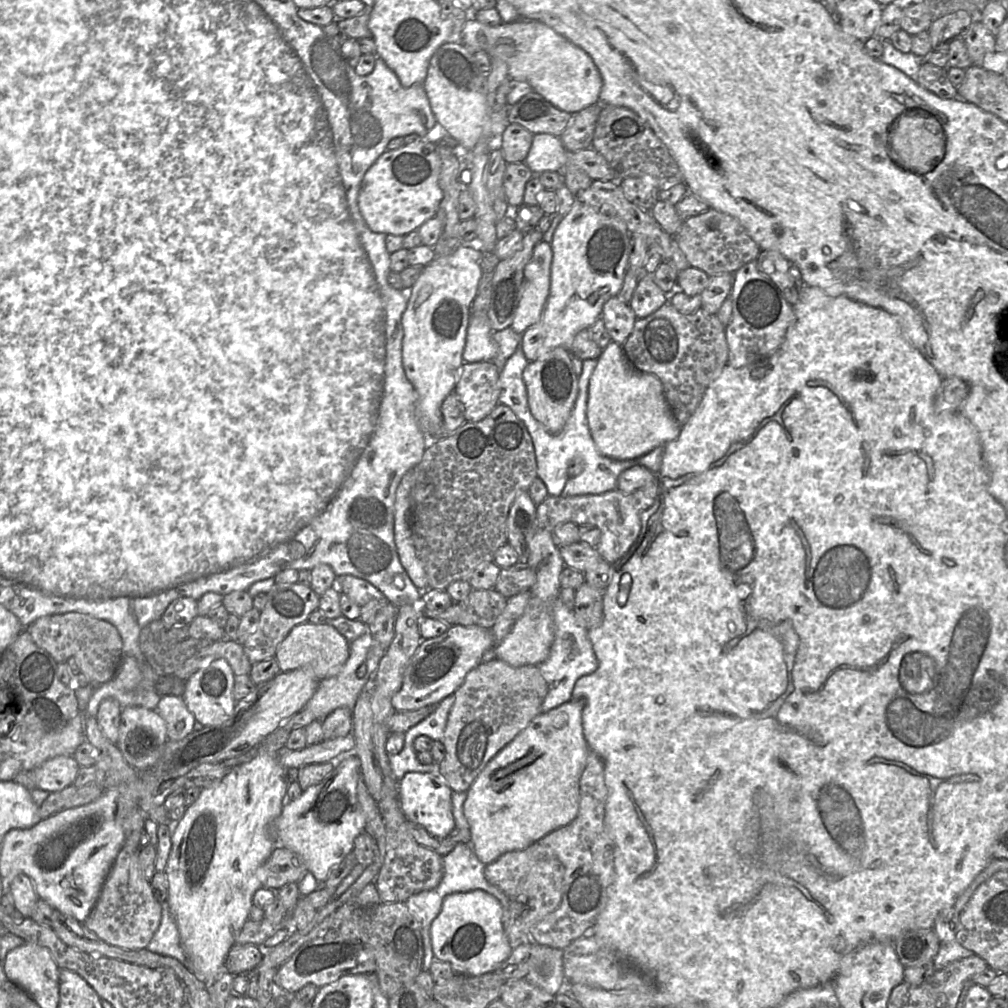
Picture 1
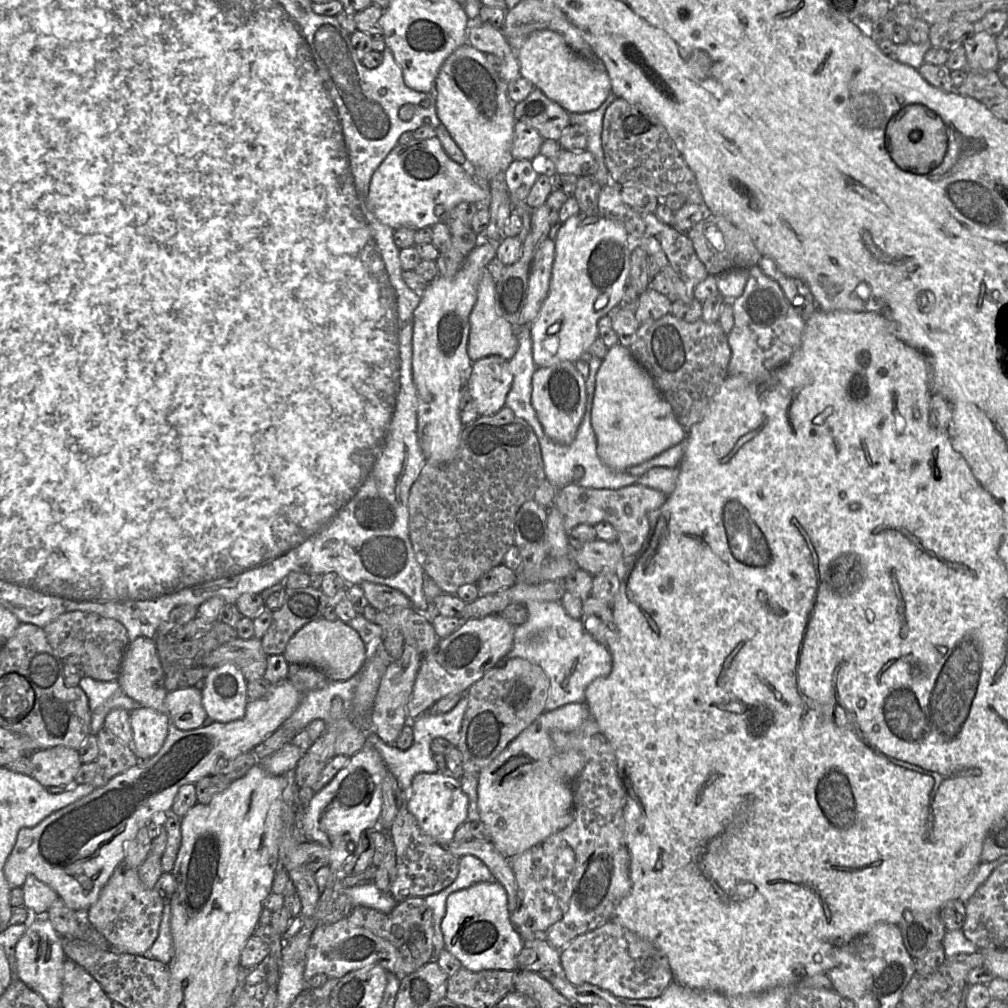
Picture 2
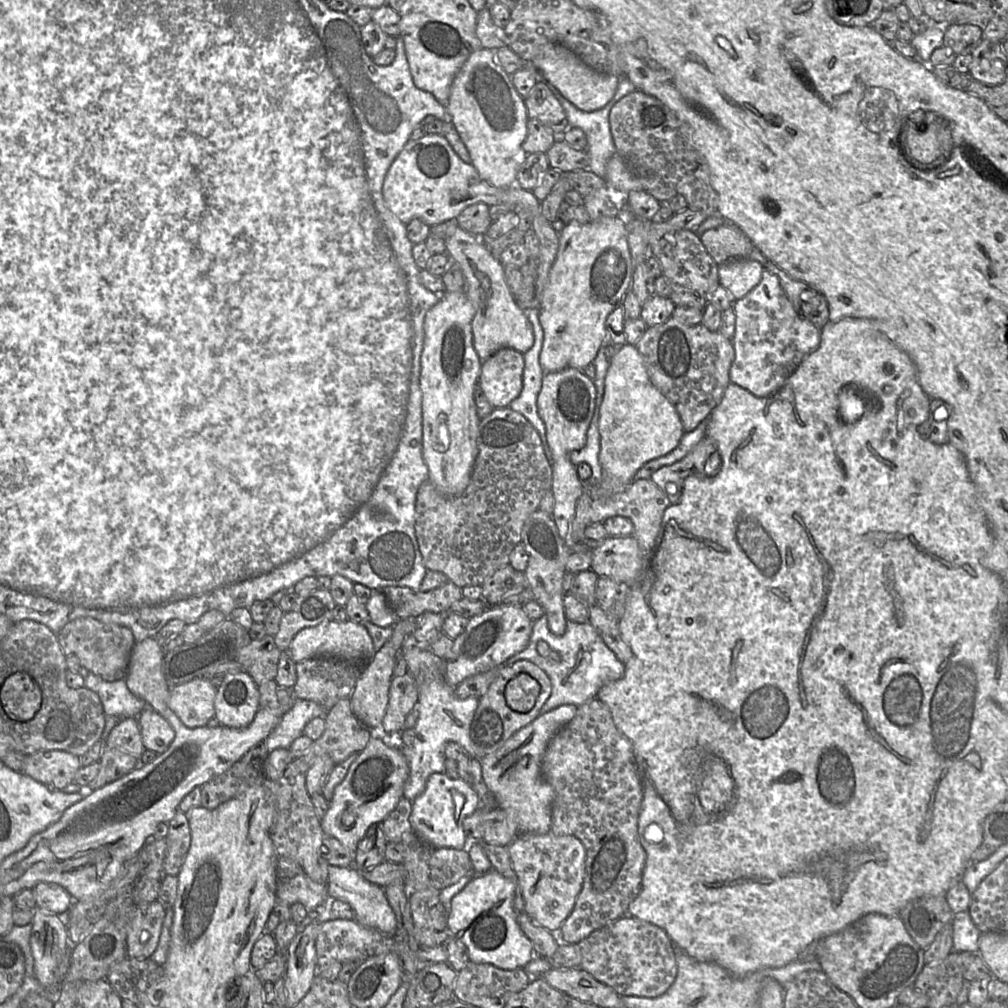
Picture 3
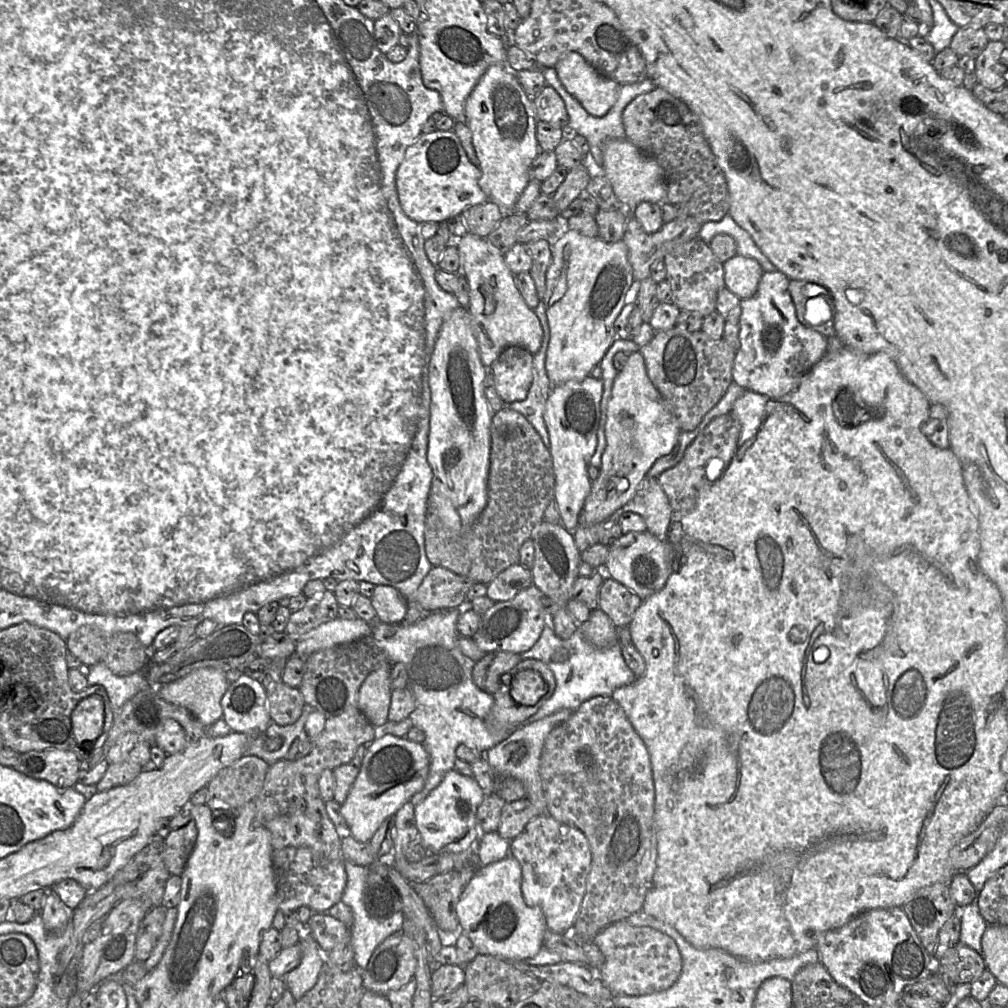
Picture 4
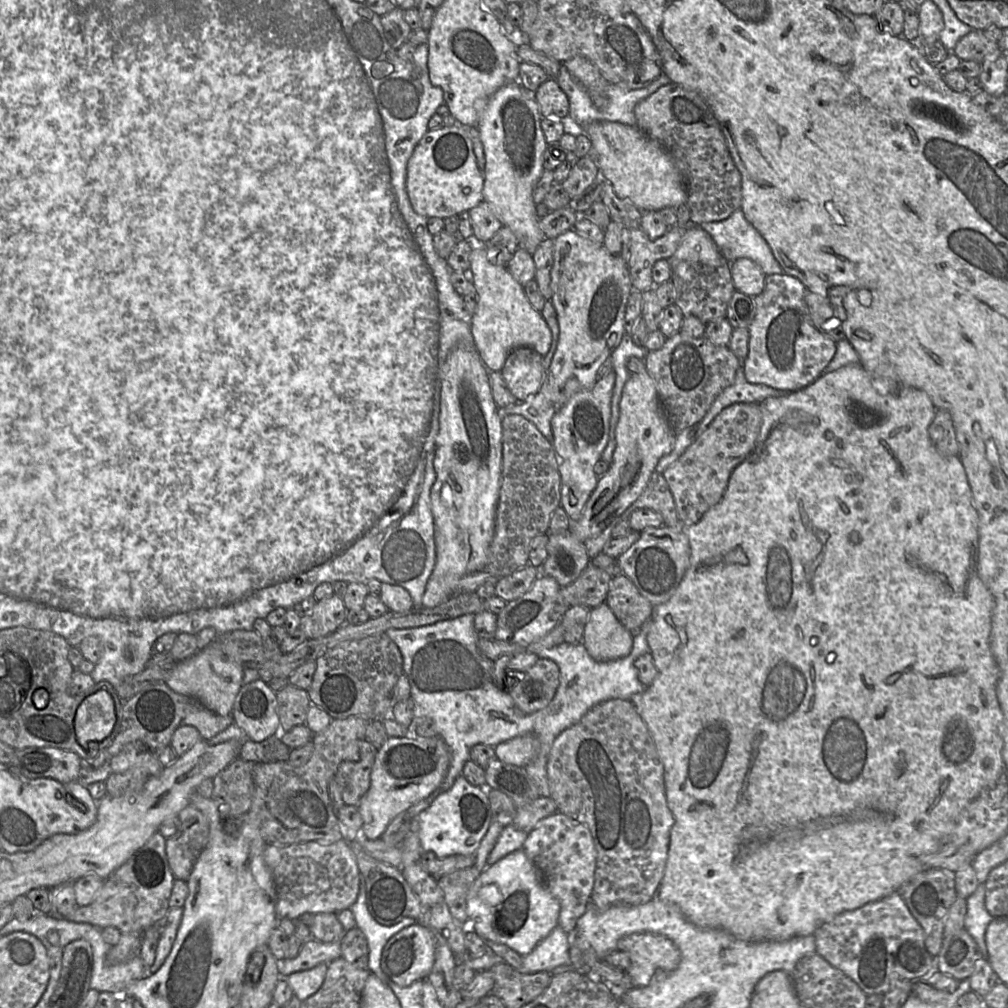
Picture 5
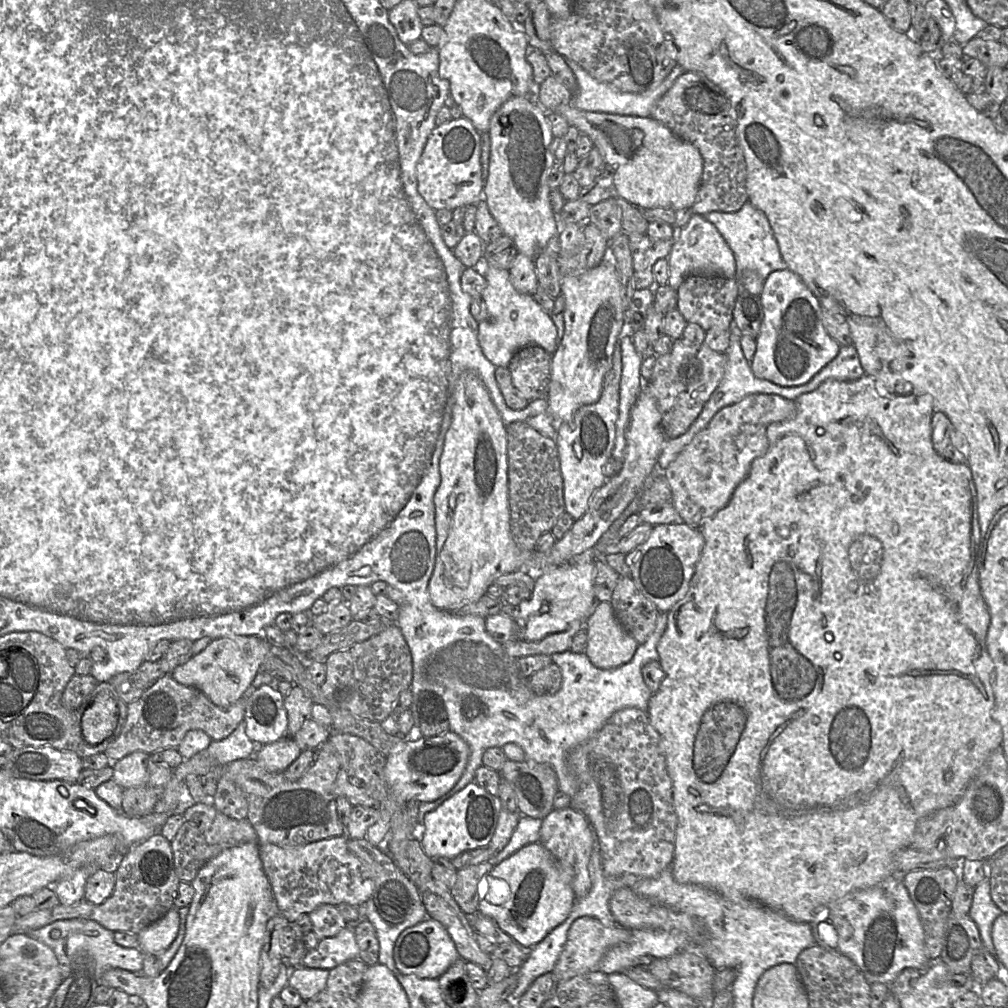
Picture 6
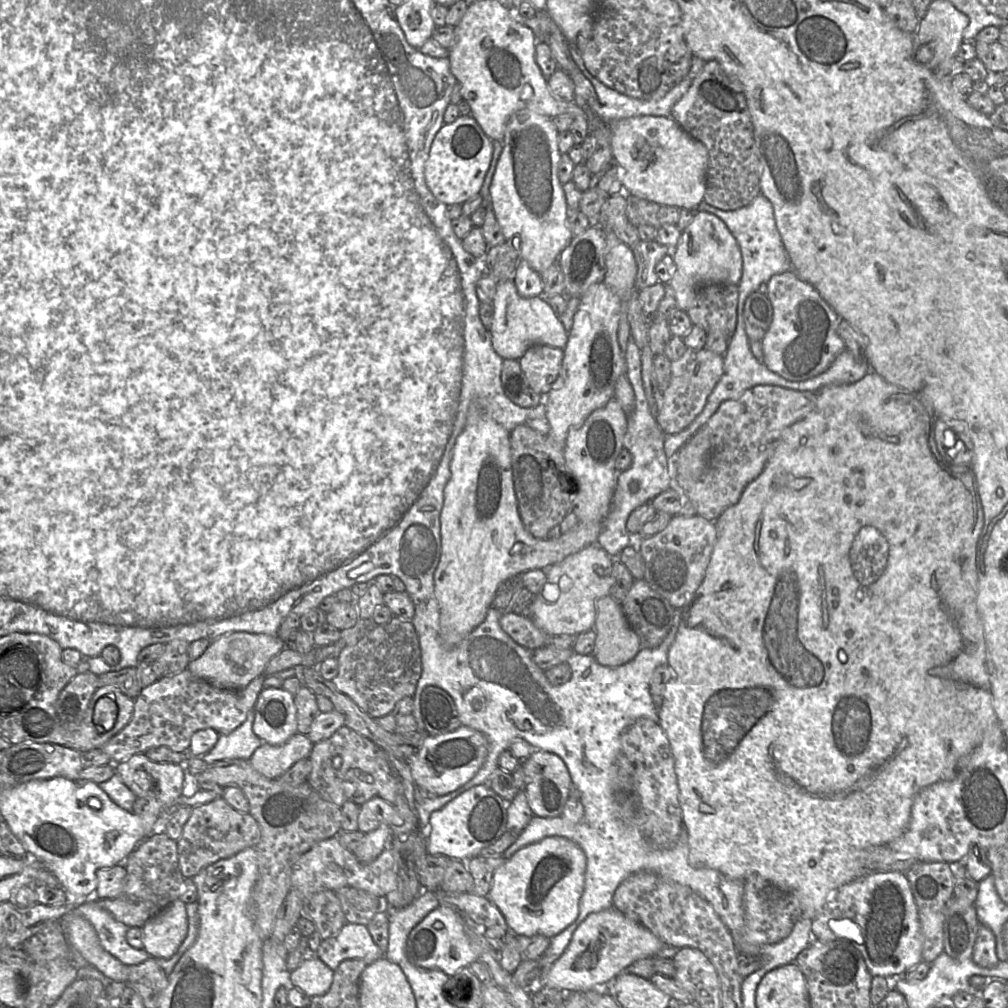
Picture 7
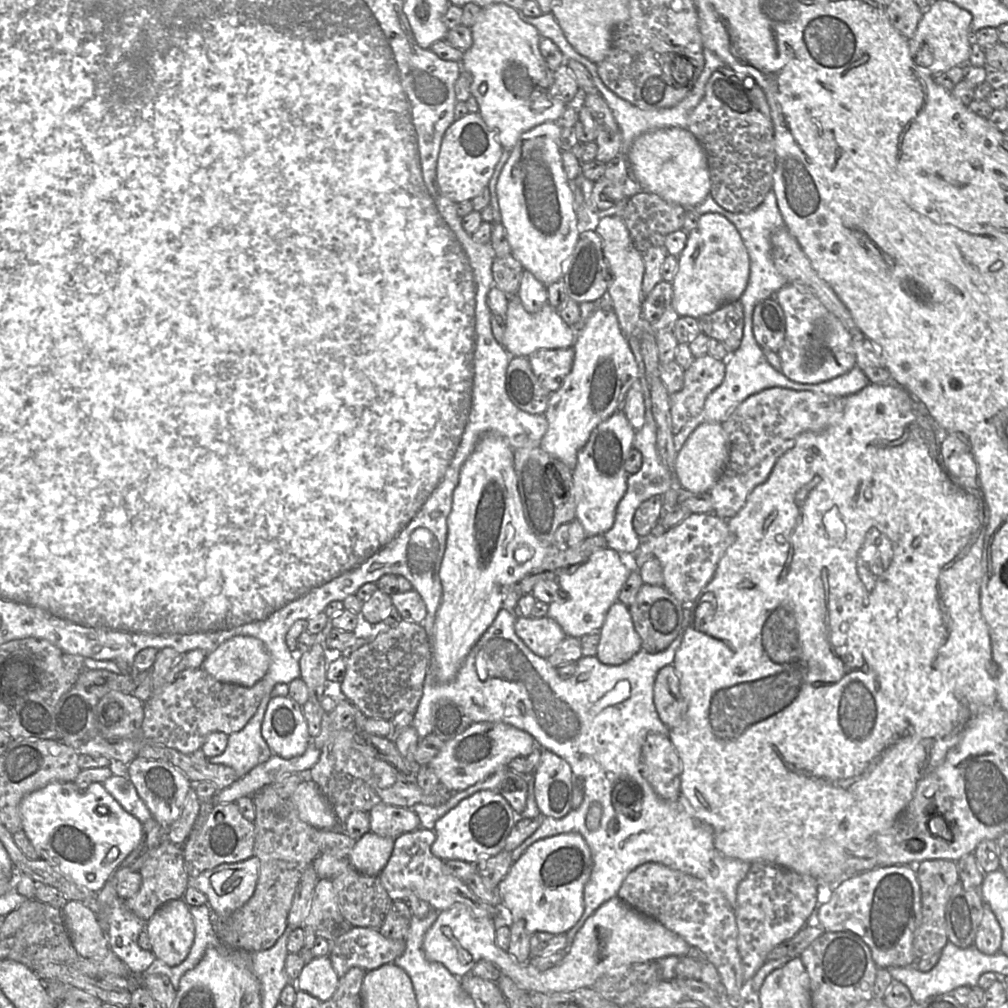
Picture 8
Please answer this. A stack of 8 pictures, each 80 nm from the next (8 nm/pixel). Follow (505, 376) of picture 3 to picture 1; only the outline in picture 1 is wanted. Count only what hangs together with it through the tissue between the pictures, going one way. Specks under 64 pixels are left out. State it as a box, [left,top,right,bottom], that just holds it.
[453,362,500,422]

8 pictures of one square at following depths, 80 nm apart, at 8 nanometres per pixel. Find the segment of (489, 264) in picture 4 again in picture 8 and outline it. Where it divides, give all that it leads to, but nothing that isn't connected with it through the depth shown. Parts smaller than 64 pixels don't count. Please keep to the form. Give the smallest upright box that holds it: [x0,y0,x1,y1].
[502,295,576,357]

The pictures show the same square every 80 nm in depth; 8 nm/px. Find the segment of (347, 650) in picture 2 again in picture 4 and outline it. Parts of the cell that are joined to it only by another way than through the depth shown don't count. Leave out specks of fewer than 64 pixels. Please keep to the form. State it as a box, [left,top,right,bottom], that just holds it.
[294,619,371,659]

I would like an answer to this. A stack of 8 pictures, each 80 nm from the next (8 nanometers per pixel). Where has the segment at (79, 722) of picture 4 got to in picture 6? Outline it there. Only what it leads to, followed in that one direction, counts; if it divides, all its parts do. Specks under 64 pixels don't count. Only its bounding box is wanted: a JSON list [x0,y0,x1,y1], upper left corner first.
[81,692,119,745]

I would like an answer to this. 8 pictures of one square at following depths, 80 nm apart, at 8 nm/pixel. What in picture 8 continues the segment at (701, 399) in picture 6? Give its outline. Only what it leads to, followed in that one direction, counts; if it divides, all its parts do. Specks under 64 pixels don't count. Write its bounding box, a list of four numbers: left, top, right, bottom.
[669,354,725,435]

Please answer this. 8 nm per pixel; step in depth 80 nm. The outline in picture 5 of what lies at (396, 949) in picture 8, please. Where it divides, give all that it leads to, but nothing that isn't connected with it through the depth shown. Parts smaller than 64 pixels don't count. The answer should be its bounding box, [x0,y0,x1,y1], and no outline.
[277,939,341,976]

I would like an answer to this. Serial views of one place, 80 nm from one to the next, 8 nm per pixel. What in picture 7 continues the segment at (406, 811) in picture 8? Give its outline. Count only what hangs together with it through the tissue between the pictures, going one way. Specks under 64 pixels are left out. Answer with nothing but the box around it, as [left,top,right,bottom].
[358,797,403,834]

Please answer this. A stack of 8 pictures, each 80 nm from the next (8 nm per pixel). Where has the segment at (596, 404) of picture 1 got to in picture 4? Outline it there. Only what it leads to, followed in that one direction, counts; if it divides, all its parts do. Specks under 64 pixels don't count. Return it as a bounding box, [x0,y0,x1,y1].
[580,352,681,524]

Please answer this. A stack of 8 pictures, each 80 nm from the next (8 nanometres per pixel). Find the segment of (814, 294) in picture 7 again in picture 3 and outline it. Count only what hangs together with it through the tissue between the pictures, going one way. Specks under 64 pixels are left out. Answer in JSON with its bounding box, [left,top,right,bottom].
[730,268,820,396]

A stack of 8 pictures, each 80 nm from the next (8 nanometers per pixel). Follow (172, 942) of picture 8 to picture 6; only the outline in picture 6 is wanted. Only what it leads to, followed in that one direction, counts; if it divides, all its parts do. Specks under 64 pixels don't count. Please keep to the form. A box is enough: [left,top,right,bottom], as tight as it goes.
[138,907,180,955]

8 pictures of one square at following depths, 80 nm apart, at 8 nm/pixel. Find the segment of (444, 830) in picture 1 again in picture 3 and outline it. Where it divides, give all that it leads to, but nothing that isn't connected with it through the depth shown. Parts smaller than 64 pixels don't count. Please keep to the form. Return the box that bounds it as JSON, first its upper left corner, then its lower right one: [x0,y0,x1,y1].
[410,772,479,850]

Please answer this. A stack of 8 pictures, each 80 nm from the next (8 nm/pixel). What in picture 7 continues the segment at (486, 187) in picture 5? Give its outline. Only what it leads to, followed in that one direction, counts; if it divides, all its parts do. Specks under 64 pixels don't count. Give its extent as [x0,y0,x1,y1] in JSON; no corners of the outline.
[489,109,573,273]

